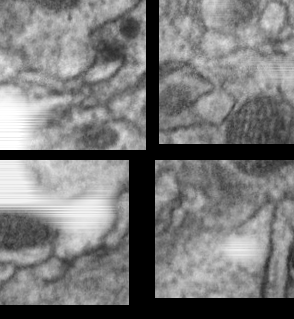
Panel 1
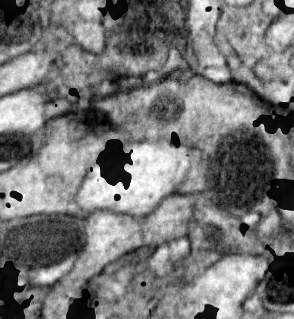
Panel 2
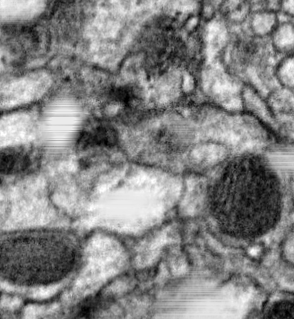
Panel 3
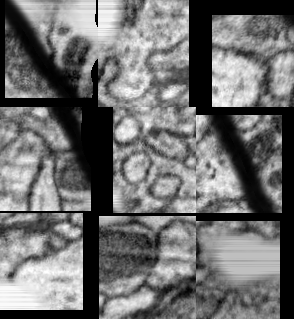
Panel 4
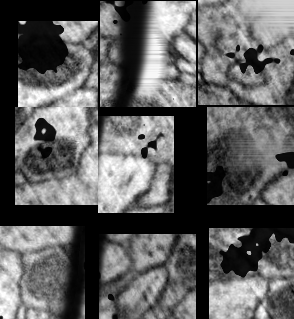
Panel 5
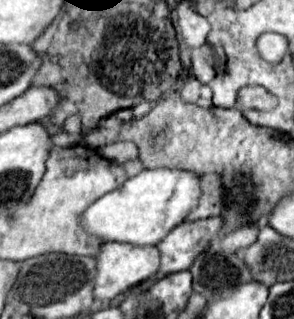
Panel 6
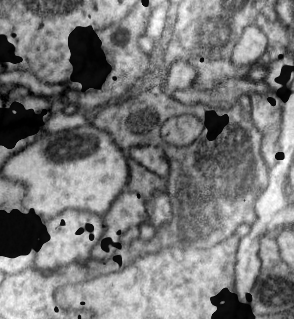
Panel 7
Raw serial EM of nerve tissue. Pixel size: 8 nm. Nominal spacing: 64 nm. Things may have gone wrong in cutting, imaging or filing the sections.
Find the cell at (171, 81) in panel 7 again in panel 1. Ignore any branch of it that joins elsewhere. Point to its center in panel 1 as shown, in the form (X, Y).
(214, 44)

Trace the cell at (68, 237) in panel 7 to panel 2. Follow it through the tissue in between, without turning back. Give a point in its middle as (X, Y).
(109, 236)

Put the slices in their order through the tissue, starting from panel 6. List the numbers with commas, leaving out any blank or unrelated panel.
6, 5, 2, 3, 4, 1, 7

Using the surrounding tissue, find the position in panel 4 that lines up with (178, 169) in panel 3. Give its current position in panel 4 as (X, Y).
(281, 46)

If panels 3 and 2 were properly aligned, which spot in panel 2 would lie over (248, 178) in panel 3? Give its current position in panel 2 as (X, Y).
(241, 148)

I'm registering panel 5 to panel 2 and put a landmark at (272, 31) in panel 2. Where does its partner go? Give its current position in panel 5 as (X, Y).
(253, 33)

